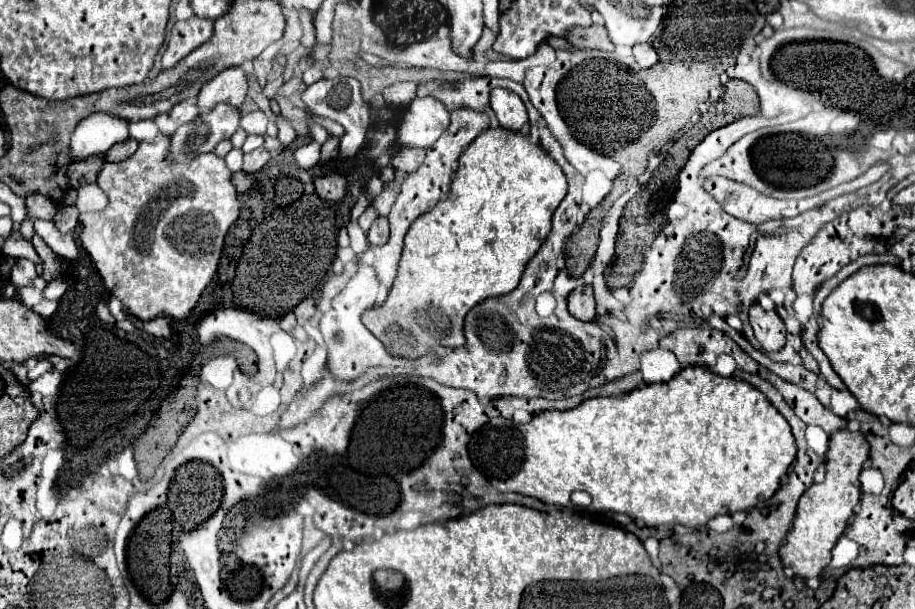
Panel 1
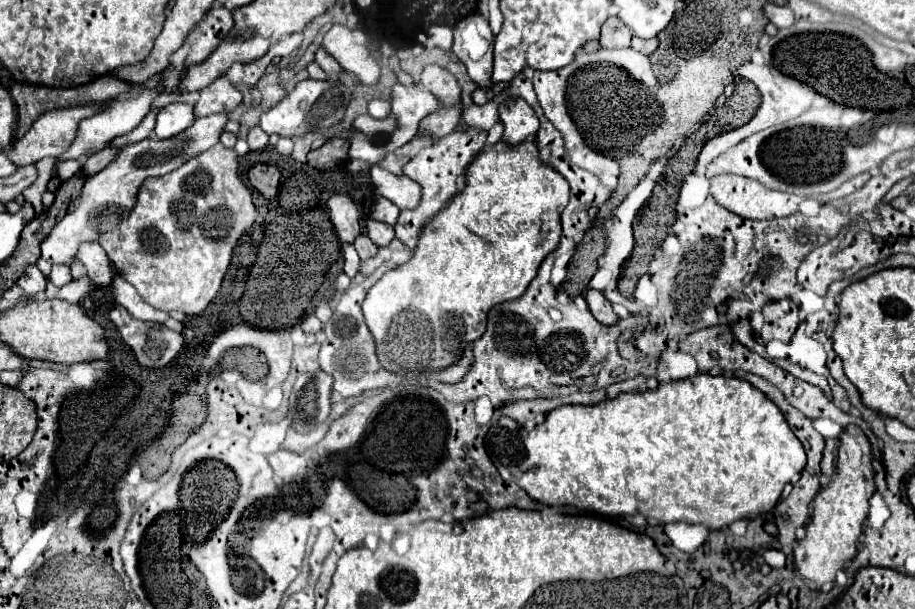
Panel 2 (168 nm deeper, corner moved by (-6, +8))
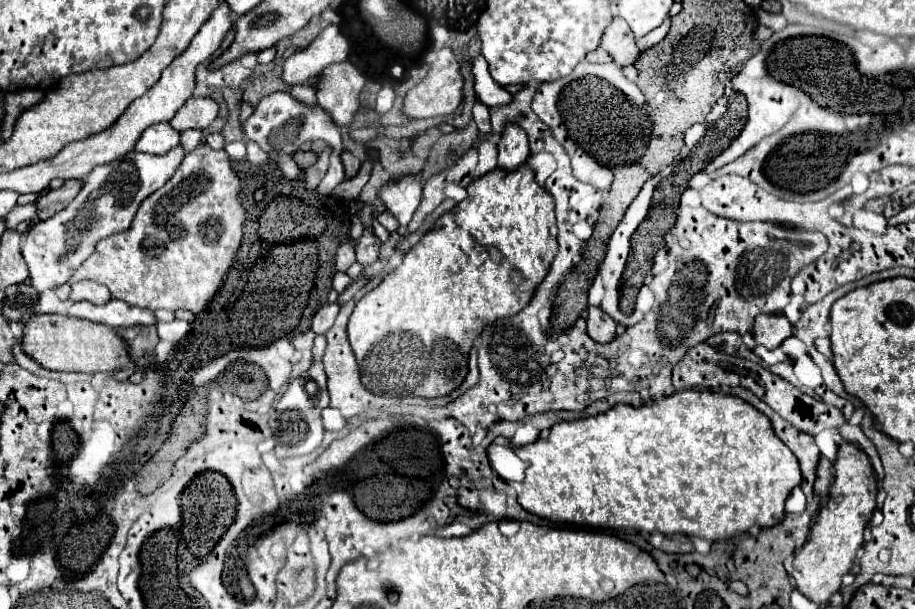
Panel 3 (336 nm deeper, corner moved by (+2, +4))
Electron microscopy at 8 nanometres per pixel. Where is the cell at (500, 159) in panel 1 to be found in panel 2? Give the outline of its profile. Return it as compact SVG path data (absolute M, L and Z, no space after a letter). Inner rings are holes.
M499 140L495 144L483 146L483 150L477 154L477 158L469 164L465 176L467 176L465 188L461 192L457 192L453 196L453 200L449 202L449 206L443 208L443 210L439 210L425 224L425 228L421 230L417 248L413 252L413 258L409 262L405 262L403 266L395 268L393 272L383 274L383 278L367 292L367 298L363 302L363 314L365 314L365 322L367 322L369 330L375 336L377 356L379 356L381 366L385 366L385 370L391 370L391 372L439 370L439 368L445 368L445 366L453 364L453 360L457 360L461 356L463 348L467 348L471 342L475 342L477 338L483 336L489 308L495 306L495 304L499 304L499 302L507 302L507 300L519 298L525 292L525 288L529 286L529 282L535 278L537 268L543 262L543 258L559 246L559 238L561 238L561 212L563 212L563 208L569 202L569 186L567 186L567 180L551 164L545 164L539 158L539 148L535 146L533 140L523 140L523 142L515 144L515 146L509 146L507 142Z

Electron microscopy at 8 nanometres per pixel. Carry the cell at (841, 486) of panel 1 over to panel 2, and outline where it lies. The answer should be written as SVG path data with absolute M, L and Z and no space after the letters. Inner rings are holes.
M845 426L837 446L837 472L831 482L819 490L813 498L811 522L807 524L805 538L795 544L795 566L805 580L811 580L821 588L835 580L835 572L845 566L857 554L857 538L863 528L863 520L869 512L869 498L875 492L871 468L871 444L859 426Z

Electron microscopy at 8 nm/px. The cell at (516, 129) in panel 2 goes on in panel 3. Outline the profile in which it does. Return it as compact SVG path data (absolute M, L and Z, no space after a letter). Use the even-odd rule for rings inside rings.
M513 124L505 126L505 132L497 142L497 150L499 150L499 168L509 172L517 170L529 158L529 140L525 130Z

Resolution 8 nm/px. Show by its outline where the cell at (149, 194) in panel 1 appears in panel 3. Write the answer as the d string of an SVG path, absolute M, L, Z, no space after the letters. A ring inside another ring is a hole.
M199 144L193 152L189 152L177 172L171 176L171 180L153 192L145 202L141 204L133 226L127 232L113 234L105 240L101 240L81 268L73 271L73 278L68 284L79 282L89 278L95 280L111 290L111 296L117 300L123 300L131 306L139 308L167 308L167 310L191 310L199 314L205 310L207 302L213 298L217 288L221 286L223 276L229 272L233 256L241 244L243 238L243 222L245 212L239 202L239 190L241 184L237 180L237 174L231 168L231 160L225 150L213 150L207 144Z

